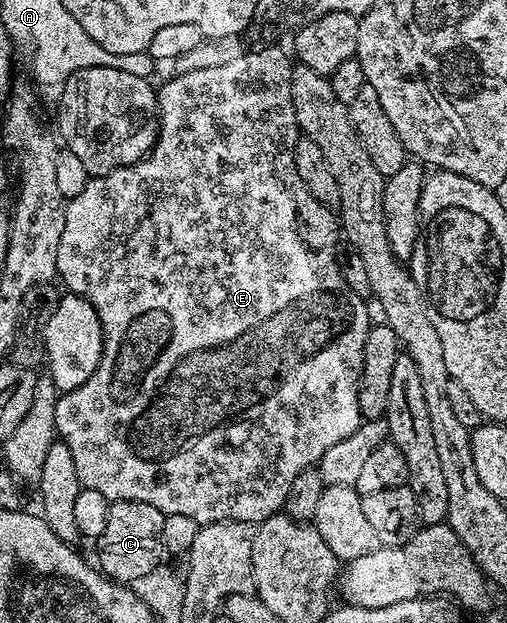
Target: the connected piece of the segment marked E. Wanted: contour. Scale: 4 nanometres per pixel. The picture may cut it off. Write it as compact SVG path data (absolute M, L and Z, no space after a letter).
M261 47L261 48L259 48L259 49L258 49L258 51L249 51L249 52L247 52L247 53L246 53L246 55L237 55L237 56L235 56L235 57L234 57L234 59L233 59L233 56L232 56L232 57L229 57L229 58L226 58L226 60L225 60L225 62L224 62L224 63L220 63L220 64L219 64L219 65L215 65L215 66L214 66L214 67L212 67L212 68L211 68L211 69L195 69L195 70L194 70L194 71L188 71L188 72L187 72L187 73L183 73L183 74L182 74L182 75L173 75L173 76L172 76L172 77L169 77L169 80L167 80L167 81L166 81L166 83L165 83L165 84L163 84L163 85L162 85L162 87L159 87L159 94L158 94L158 97L157 97L157 105L158 105L158 108L159 108L159 134L158 134L158 137L157 137L157 142L156 142L156 143L154 143L154 144L153 144L153 149L152 149L152 151L150 151L150 152L149 152L149 154L148 154L148 155L146 155L146 156L145 156L145 158L144 158L144 159L142 159L142 160L141 160L141 162L139 162L139 163L133 163L133 164L131 164L131 166L130 166L130 167L121 167L121 168L119 168L119 170L118 170L118 171L112 171L112 172L111 172L111 173L110 173L110 174L109 174L109 175L99 175L99 176L96 176L96 177L93 177L93 178L90 178L90 180L89 180L89 182L88 182L88 183L87 183L87 185L86 185L86 188L85 188L85 189L83 189L83 193L79 193L79 195L78 195L78 196L75 196L75 198L73 198L73 199L70 199L70 200L68 200L68 202L66 202L66 204L65 204L65 220L64 220L64 221L63 221L63 237L59 237L59 249L58 249L58 250L57 250L57 273L58 273L58 276L59 276L59 279L60 279L60 282L61 282L61 283L62 283L62 284L64 284L64 283L63 283L63 282L65 282L65 283L66 283L66 285L67 285L67 286L69 286L69 287L66 287L66 288L68 288L68 290L69 290L69 291L70 291L70 292L72 292L72 294L74 294L74 295L84 295L84 296L85 296L85 298L86 298L86 299L88 299L88 300L89 300L89 303L90 303L90 304L91 304L91 305L92 305L92 306L93 306L93 308L94 308L94 309L95 309L95 313L96 313L96 314L97 314L97 316L98 316L98 317L99 317L99 321L100 321L100 322L101 322L101 335L102 335L102 336L103 336L103 337L104 337L104 339L105 339L105 340L104 340L104 341L103 341L103 349L102 349L102 350L101 350L101 360L100 360L100 361L99 361L99 365L98 365L98 366L97 366L97 372L96 372L96 373L94 373L94 375L92 375L92 377L90 377L90 379L89 379L89 380L87 380L87 382L85 382L85 383L84 383L84 384L83 384L83 385L79 385L79 389L75 389L75 390L74 390L74 391L66 391L66 392L64 392L64 394L62 394L62 395L61 395L61 396L60 396L60 398L58 398L58 400L57 400L57 404L56 404L56 405L55 405L55 431L56 431L56 434L57 434L57 435L58 435L58 436L59 436L59 439L60 439L60 442L63 442L63 443L65 443L65 445L66 445L66 447L67 447L67 449L69 449L69 450L70 450L70 451L71 451L71 457L73 457L73 458L74 458L74 459L75 459L75 473L79 473L79 481L80 481L80 482L81 482L81 486L82 486L82 487L86 487L86 488L87 488L87 489L99 489L99 493L103 493L103 497L107 497L107 498L108 498L108 499L109 499L109 500L111 500L111 501L112 501L112 500L115 500L115 499L122 499L122 500L123 500L123 501L139 501L139 502L140 502L140 503L146 503L146 504L147 504L147 505L155 505L155 509L159 509L159 510L160 510L160 511L162 511L162 513L163 513L163 514L165 514L165 515L182 515L182 516L183 516L183 517L191 517L191 518L192 518L192 519L193 519L193 520L194 520L194 521L195 521L195 522L197 522L197 523L199 523L199 524L202 524L202 525L204 525L204 524L206 524L206 523L227 523L227 522L231 522L231 523L251 523L251 524L254 524L254 525L260 525L260 524L261 524L261 523L262 523L262 521L264 521L264 520L265 520L265 519L269 519L269 518L271 518L271 517L272 517L272 515L276 515L276 514L278 514L278 512L280 512L280 511L281 511L281 510L282 510L282 508L284 508L284 505L285 505L285 502L286 502L286 501L287 501L287 489L288 489L288 488L289 488L289 486L290 486L290 485L291 485L291 481L295 481L295 477L299 477L299 473L303 473L303 472L304 472L304 471L307 471L307 470L310 470L310 468L312 468L312 467L313 467L313 466L314 466L314 465L316 465L316 463L318 463L318 461L320 461L320 460L321 460L321 458L322 458L322 457L323 457L323 453L327 453L327 449L331 449L331 445L339 445L339 441L343 441L343 440L344 440L344 439L346 439L346 438L347 438L347 437L351 437L351 433L355 433L355 429L356 429L356 428L357 428L357 427L358 427L358 425L360 425L360 423L361 423L361 422L362 422L362 421L363 421L363 420L362 420L362 418L361 418L361 410L360 410L360 409L359 409L359 397L358 397L358 396L357 396L357 387L358 387L358 385L360 385L360 383L361 383L361 370L362 370L362 369L363 369L363 345L364 345L364 344L365 344L365 342L366 342L366 341L367 341L367 333L368 333L368 332L369 332L369 329L370 329L370 326L371 326L371 324L370 324L370 321L369 321L369 318L368 318L368 317L367 317L367 309L366 309L366 308L365 308L365 304L366 304L366 300L364 300L364 299L361 299L361 298L360 298L360 297L359 297L359 296L357 296L357 295L356 295L356 293L355 293L355 292L353 292L353 290L352 290L352 289L351 289L351 288L350 288L350 287L349 287L349 286L348 286L348 285L347 285L347 281L346 281L346 280L345 280L345 276L344 276L344 274L343 274L343 267L342 267L342 264L341 264L341 263L340 263L340 262L339 262L339 255L338 255L338 259L337 259L337 255L336 255L336 251L337 251L337 235L338 235L338 239L339 239L339 219L338 219L338 216L337 216L337 215L336 215L336 214L334 214L334 212L333 212L333 215L332 215L332 213L331 213L331 212L329 212L329 211L332 211L332 210L330 210L330 208L329 208L329 207L328 207L328 206L326 206L326 204L324 204L324 203L322 203L322 202L321 202L321 200L320 200L320 198L318 198L318 196L315 196L315 195L312 195L312 194L311 194L311 193L310 193L310 192L309 192L309 190L308 190L308 189L307 189L307 185L303 185L303 177L299 177L299 169L295 169L295 161L294 161L294 160L293 160L293 148L292 148L292 146L291 146L291 141L293 141L293 140L296 140L296 139L297 139L297 138L298 138L298 135L299 135L299 128L298 128L298 126L297 126L297 122L296 122L296 121L295 121L295 109L294 109L294 108L293 108L293 102L292 102L292 101L291 101L291 83L290 83L290 81L289 81L289 72L290 72L290 70L291 70L291 62L290 62L290 63L289 63L289 59L290 59L290 56L289 56L289 55L288 55L288 54L287 54L287 51L286 51L286 55L287 55L287 56L285 56L285 51L284 51L284 49L283 49L283 48L281 48L281 47Z

